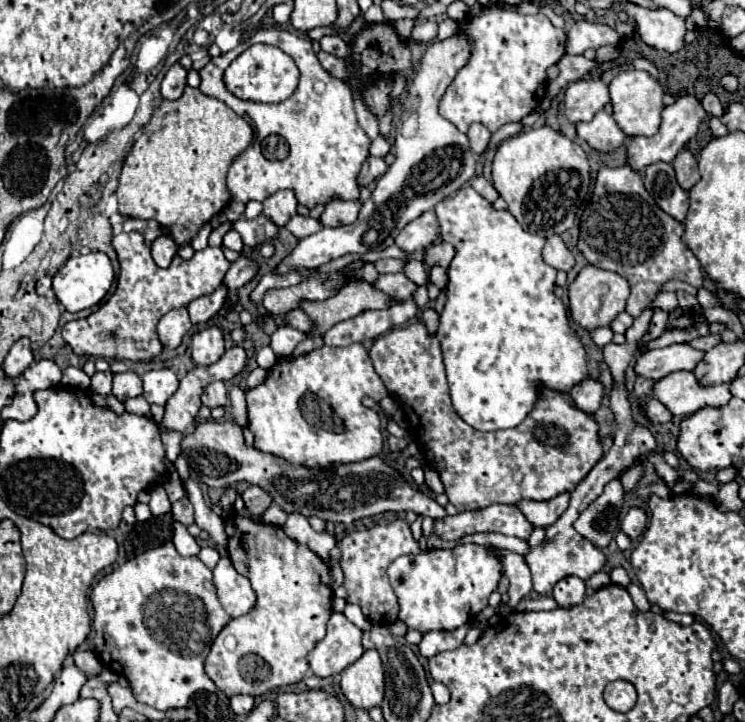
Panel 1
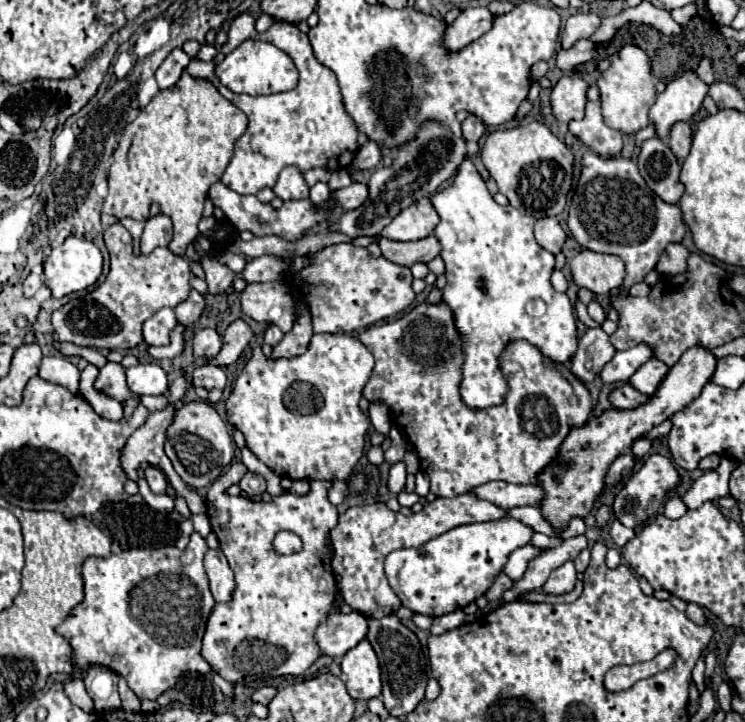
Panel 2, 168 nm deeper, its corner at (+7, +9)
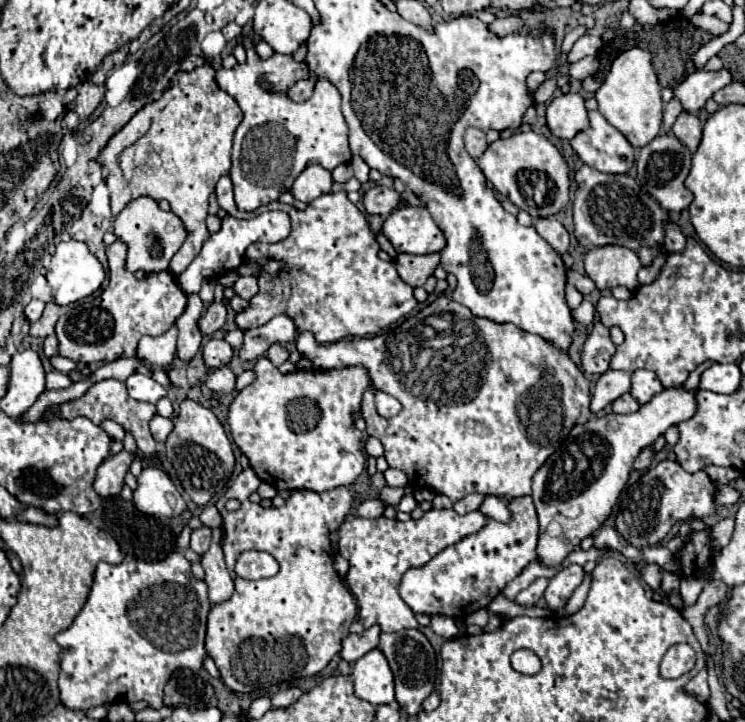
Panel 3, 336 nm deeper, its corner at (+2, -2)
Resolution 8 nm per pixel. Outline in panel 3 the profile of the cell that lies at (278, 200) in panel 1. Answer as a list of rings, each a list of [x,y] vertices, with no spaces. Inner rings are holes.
[[[309,165],[293,183],[291,193],[295,195],[297,201],[311,203],[313,199],[321,197],[323,193],[329,193],[333,185],[333,177],[329,171],[317,165]]]

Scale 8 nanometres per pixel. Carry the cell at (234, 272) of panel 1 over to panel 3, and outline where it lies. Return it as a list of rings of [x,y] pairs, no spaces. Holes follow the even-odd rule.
[[[211,303],[211,307],[205,311],[205,315],[197,321],[197,325],[201,327],[203,335],[213,335],[217,329],[223,327],[225,323],[225,305],[223,303]]]

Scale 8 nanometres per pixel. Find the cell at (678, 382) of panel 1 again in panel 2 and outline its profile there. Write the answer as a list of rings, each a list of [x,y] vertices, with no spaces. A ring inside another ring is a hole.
[[[650,358],[644,366],[638,368],[638,372],[630,378],[630,384],[640,390],[646,396],[654,396],[656,388],[662,384],[664,376],[668,374],[668,366],[658,360],[658,358]]]

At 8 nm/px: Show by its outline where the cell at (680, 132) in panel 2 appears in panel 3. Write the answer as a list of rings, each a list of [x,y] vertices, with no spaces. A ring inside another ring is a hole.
[[[681,111],[671,129],[673,129],[673,135],[679,137],[691,151],[695,151],[697,145],[701,143],[701,129],[703,127],[701,127],[699,117],[693,113]]]

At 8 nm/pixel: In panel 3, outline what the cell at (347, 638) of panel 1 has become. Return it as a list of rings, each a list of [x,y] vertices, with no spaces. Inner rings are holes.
[[[377,625],[365,629],[359,635],[351,633],[349,637],[343,639],[343,649],[341,649],[339,655],[349,663],[361,659],[365,653],[369,653],[375,647],[379,647],[379,633],[381,633],[381,627],[377,627]]]

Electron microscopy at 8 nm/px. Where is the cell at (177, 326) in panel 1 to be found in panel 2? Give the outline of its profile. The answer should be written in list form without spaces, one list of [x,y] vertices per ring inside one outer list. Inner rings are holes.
[[[160,308],[144,322],[144,342],[148,346],[168,344],[170,330],[176,326],[176,314],[172,308]]]

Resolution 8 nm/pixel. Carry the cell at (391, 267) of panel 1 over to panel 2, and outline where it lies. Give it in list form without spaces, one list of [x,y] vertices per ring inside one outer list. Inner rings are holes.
[[[428,236],[416,242],[394,242],[394,240],[380,240],[382,256],[400,266],[412,266],[414,262],[428,264],[440,254],[440,242],[436,236]]]

